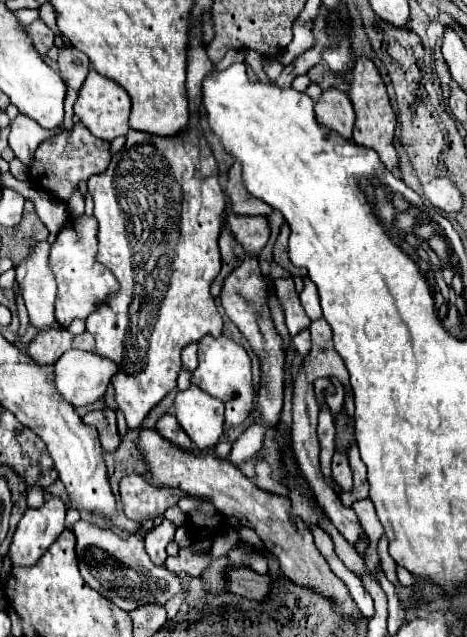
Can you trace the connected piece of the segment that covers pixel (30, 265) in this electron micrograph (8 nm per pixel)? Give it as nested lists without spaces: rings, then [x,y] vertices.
[[[42,241],[36,245],[26,261],[16,269],[16,283],[20,287],[22,299],[26,303],[30,323],[42,331],[52,327],[54,317],[54,299],[56,299],[56,281],[48,267],[50,245]]]

